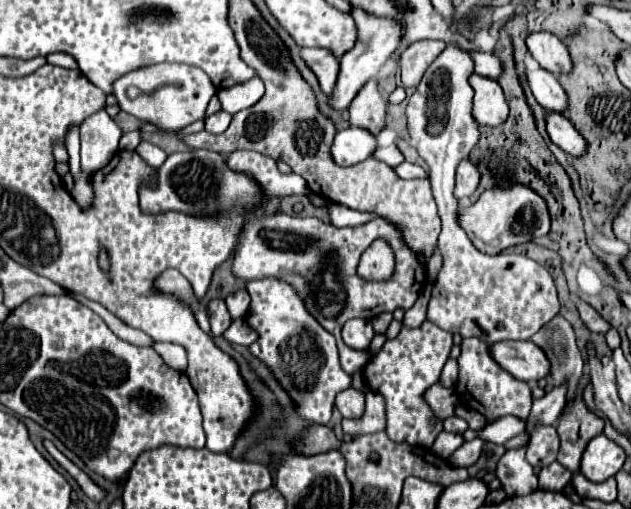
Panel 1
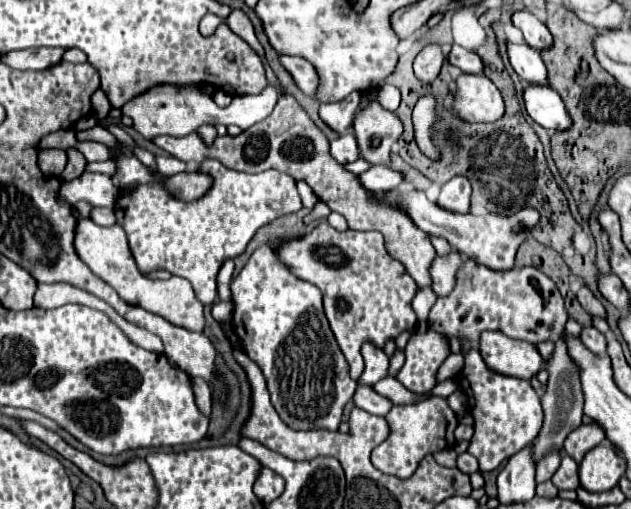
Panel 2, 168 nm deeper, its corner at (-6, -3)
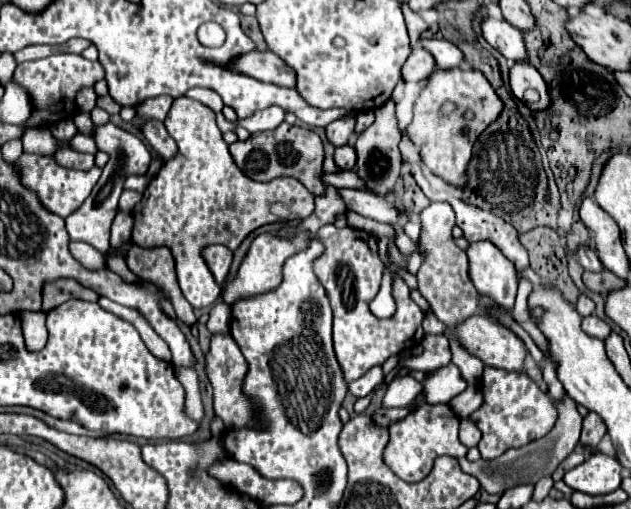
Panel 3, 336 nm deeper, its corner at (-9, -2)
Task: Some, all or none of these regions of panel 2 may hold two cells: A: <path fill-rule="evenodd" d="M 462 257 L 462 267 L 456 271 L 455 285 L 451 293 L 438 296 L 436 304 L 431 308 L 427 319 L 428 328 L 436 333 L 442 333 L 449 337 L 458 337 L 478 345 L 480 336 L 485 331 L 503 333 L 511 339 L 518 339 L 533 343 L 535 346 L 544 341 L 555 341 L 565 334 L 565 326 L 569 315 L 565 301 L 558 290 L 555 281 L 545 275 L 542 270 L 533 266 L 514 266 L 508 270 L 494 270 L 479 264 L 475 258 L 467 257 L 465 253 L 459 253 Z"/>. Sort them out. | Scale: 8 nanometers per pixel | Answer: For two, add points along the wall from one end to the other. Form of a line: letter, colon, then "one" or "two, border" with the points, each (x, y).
A: one

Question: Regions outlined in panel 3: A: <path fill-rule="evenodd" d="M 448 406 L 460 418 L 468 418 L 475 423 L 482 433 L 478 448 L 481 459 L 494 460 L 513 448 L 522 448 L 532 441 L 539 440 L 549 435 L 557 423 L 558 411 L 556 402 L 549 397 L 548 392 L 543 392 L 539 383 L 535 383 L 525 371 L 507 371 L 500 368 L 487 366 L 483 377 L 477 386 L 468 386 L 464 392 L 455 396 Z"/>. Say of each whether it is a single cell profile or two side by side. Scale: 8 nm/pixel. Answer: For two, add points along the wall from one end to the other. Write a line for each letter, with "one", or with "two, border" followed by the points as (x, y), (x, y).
A: two, border (477, 385), (482, 394), (482, 402), (469, 416)

